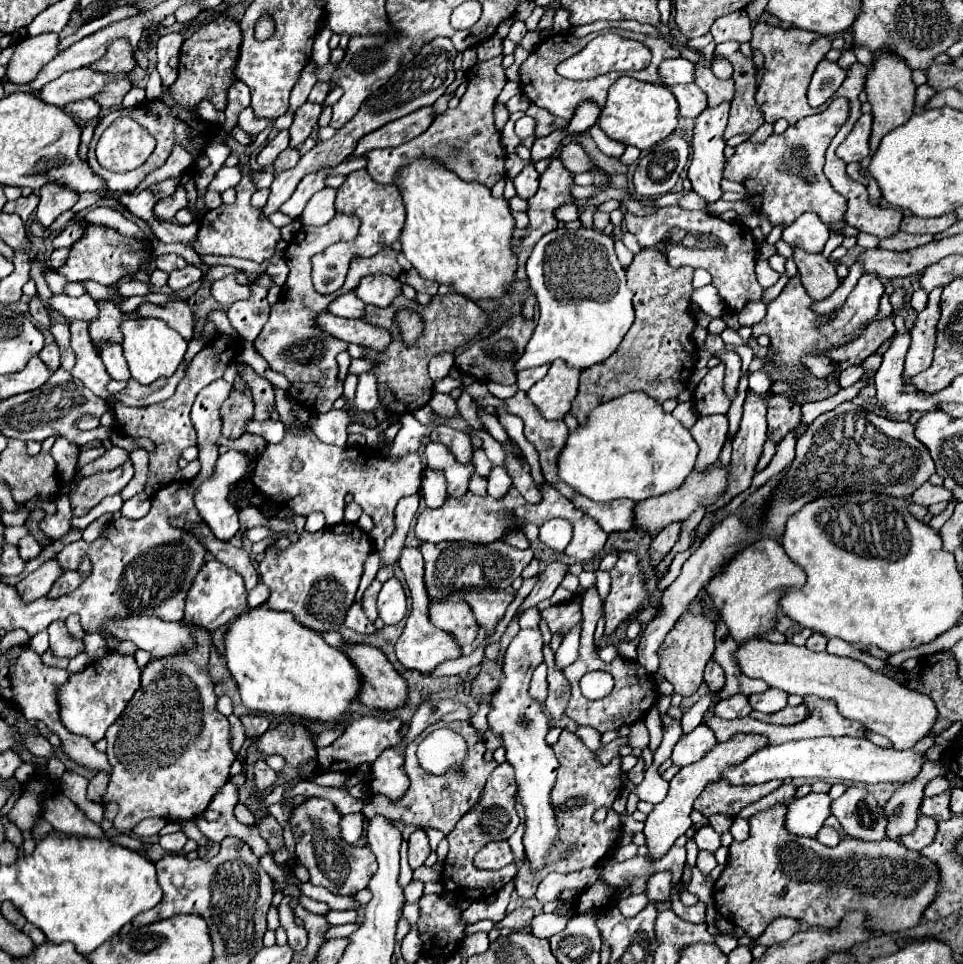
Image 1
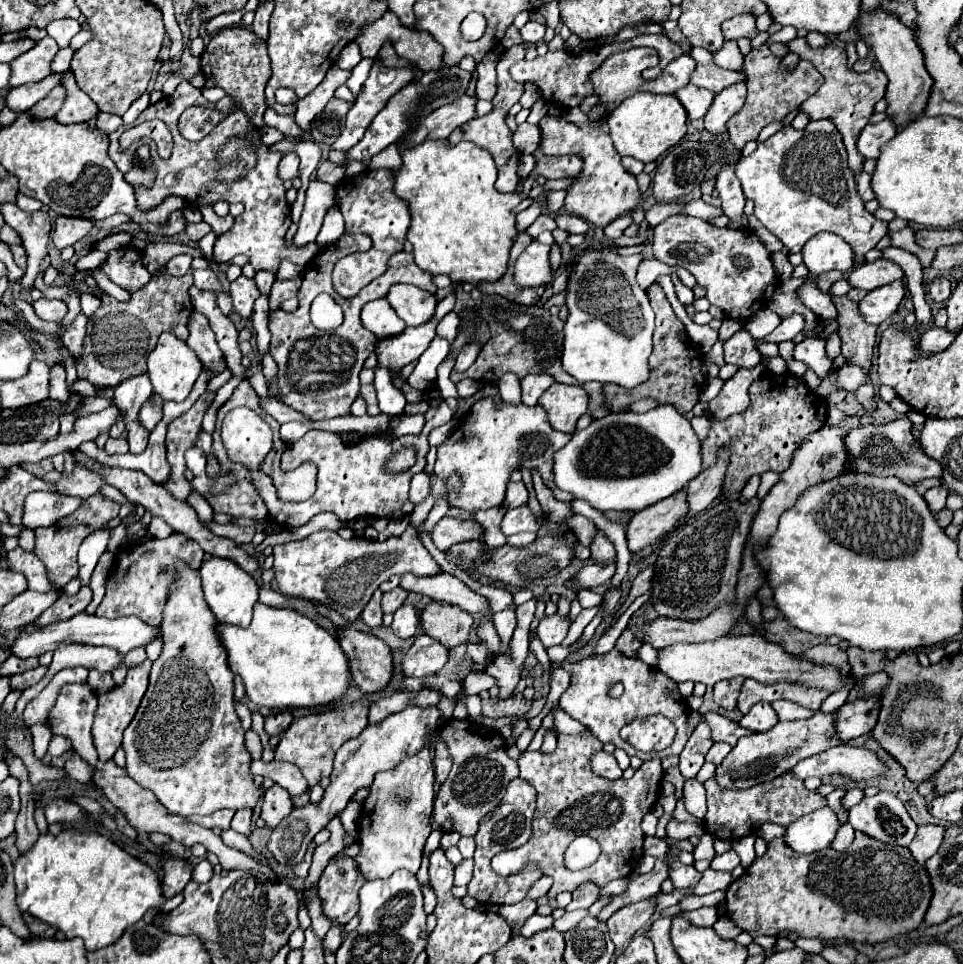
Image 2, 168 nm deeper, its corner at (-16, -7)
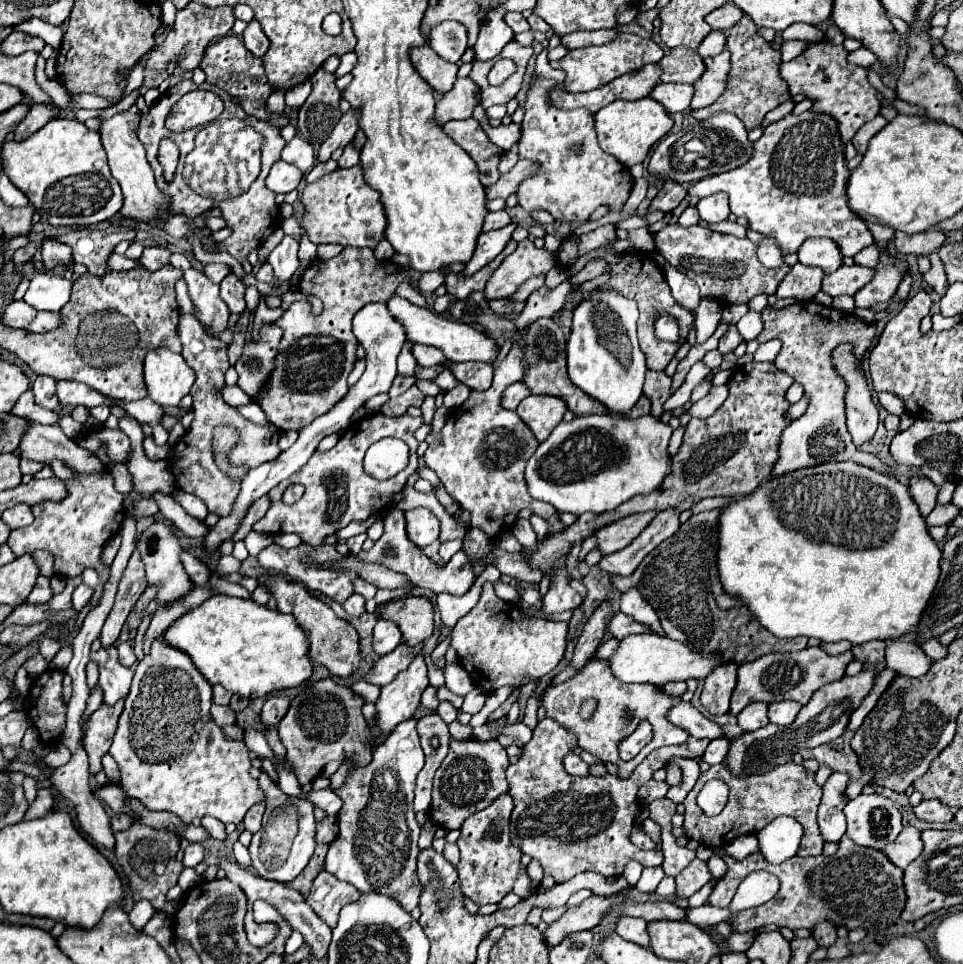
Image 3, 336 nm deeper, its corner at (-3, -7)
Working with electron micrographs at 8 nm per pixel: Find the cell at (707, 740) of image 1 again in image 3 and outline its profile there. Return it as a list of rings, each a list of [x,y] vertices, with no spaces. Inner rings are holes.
[[[717,738],[717,740],[711,740],[709,742],[709,746],[707,746],[707,750],[703,752],[703,756],[701,756],[701,760],[705,760],[709,766],[713,766],[713,764],[719,764],[721,760],[723,760],[723,754],[727,752],[727,738]]]

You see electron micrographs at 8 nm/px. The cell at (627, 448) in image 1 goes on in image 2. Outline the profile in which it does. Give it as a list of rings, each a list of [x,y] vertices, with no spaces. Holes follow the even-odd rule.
[[[658,406],[644,414],[636,412],[614,412],[606,418],[592,420],[592,424],[584,430],[576,430],[570,442],[554,454],[554,484],[570,492],[576,500],[588,502],[592,508],[606,512],[606,510],[630,510],[638,512],[644,506],[652,506],[658,500],[672,496],[674,492],[682,490],[692,478],[696,478],[702,470],[702,456],[700,456],[700,440],[694,434],[690,422],[680,416],[672,406]]]

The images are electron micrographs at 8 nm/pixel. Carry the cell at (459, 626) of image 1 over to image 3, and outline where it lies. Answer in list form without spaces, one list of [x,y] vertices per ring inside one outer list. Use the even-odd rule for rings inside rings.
[[[405,596],[381,606],[381,618],[399,624],[403,642],[417,646],[435,632],[435,606],[423,596]]]

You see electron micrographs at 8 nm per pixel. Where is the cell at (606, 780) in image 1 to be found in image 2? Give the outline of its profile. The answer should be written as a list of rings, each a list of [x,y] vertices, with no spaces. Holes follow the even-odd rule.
[[[590,732],[584,734],[558,734],[558,746],[554,752],[524,752],[518,760],[520,778],[536,788],[536,812],[532,824],[530,840],[512,852],[500,852],[492,860],[492,868],[510,876],[522,870],[522,864],[536,862],[546,876],[554,878],[554,886],[548,896],[554,898],[558,892],[573,892],[584,882],[594,882],[598,887],[608,882],[628,877],[633,871],[632,866],[642,858],[642,842],[644,832],[640,822],[646,812],[658,800],[660,780],[664,776],[660,758],[652,758],[644,762],[630,780],[604,780],[596,776],[590,768],[590,756],[602,750],[602,742]],[[546,756],[546,758],[544,758]],[[578,828],[590,828],[588,836],[596,838],[602,852],[598,860],[577,872],[570,872],[564,866],[566,846],[578,838]],[[606,869],[606,877],[604,870]]]

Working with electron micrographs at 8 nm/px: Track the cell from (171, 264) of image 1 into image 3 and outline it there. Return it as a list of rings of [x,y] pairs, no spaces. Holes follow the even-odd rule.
[[[145,248],[141,262],[147,270],[161,270],[169,264],[169,258],[171,258],[171,250],[167,248]]]

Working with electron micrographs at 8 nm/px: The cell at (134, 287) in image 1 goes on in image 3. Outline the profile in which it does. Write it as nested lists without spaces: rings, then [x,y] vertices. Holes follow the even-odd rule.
[[[37,272],[23,297],[38,311],[61,310],[71,296],[71,280],[59,278],[55,274]]]

